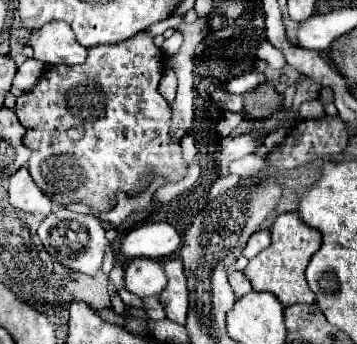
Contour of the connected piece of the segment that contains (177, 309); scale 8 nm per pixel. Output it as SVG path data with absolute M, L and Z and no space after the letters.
M168 258L162 262L168 284L160 292L160 302L166 310L166 318L184 324L186 322L186 312L188 312L188 290L186 290L186 276L182 270L180 258Z

